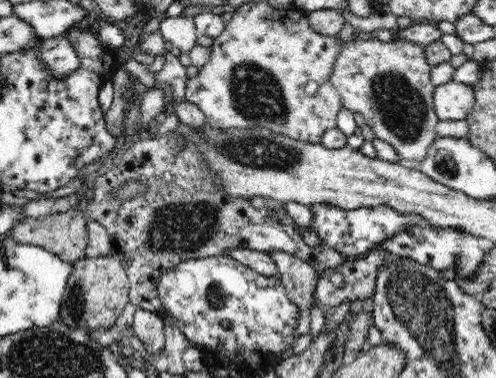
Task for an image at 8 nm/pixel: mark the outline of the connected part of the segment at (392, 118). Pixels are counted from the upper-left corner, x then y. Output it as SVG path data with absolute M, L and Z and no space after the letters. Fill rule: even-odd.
M360 39L342 42L342 50L334 62L330 76L331 83L338 91L342 104L348 110L360 112L374 136L393 146L399 158L409 165L420 163L426 158L428 148L437 137L438 117L433 103L435 85L431 81L431 68L424 58L425 45L401 40L381 42L378 39Z

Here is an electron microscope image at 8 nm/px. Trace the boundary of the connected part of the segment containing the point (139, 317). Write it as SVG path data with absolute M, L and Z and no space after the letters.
M137 308L134 314L135 332L146 348L151 358L165 348L166 331L164 331L163 318L158 313L152 313L142 308Z

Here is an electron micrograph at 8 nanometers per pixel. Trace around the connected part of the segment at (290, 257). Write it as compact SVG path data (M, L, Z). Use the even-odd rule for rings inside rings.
M272 250L268 254L276 265L278 277L284 283L288 296L300 307L296 333L299 336L310 333L310 310L320 272L308 262L284 250Z

